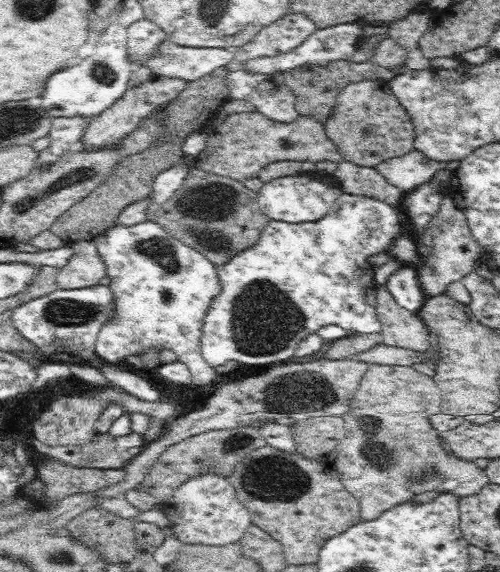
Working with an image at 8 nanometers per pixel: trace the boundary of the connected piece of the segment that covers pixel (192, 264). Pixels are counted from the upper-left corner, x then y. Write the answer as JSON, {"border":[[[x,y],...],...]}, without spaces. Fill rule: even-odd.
{"border":[[[152,221],[134,226],[114,225],[92,241],[96,244],[97,255],[103,260],[105,276],[110,278],[108,286],[113,292],[113,315],[102,325],[95,342],[100,360],[114,365],[128,356],[144,354],[150,348],[166,348],[172,350],[177,360],[189,368],[193,384],[204,386],[217,378],[216,369],[209,366],[202,356],[200,338],[204,316],[207,316],[208,308],[211,308],[214,298],[222,290],[218,266],[194,248],[186,247],[186,244],[176,240],[162,226]]]}

